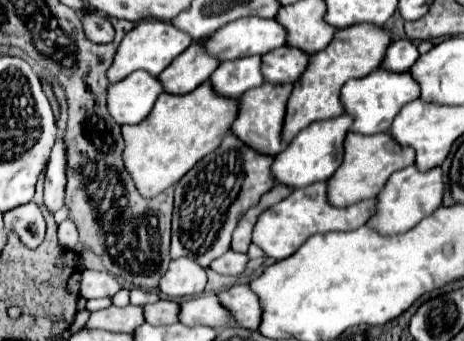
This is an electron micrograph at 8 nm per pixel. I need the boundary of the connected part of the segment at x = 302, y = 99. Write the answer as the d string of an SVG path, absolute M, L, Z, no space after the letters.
M359 23L357 27L337 31L333 41L323 51L311 55L307 71L293 85L293 93L287 103L283 139L291 141L301 129L309 127L313 121L343 115L345 109L341 107L341 87L345 85L347 79L361 79L369 75L369 71L381 67L389 43L391 43L391 31L387 27L369 27L367 23Z

